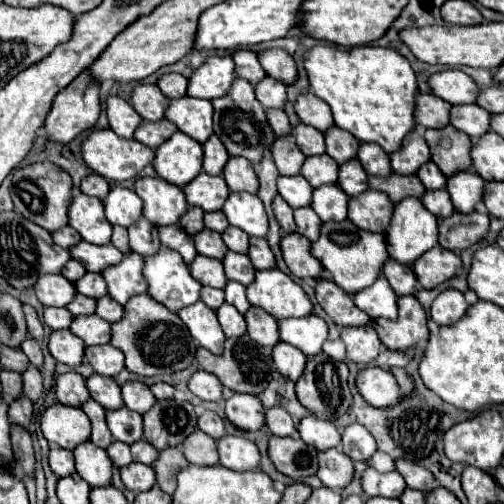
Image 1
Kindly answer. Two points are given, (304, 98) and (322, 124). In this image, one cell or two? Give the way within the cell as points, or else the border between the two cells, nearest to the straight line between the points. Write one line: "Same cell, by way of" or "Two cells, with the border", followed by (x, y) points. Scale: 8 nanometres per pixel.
Same cell, by way of (320, 109)

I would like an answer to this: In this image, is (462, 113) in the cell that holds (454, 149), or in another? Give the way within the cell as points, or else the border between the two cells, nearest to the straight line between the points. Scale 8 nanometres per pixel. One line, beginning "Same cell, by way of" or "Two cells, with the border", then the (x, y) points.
Two cells, with the border (449, 125), (455, 127), (456, 129), (459, 129), (461, 132), (465, 132), (465, 134), (467, 134), (467, 136), (470, 136), (472, 139)

